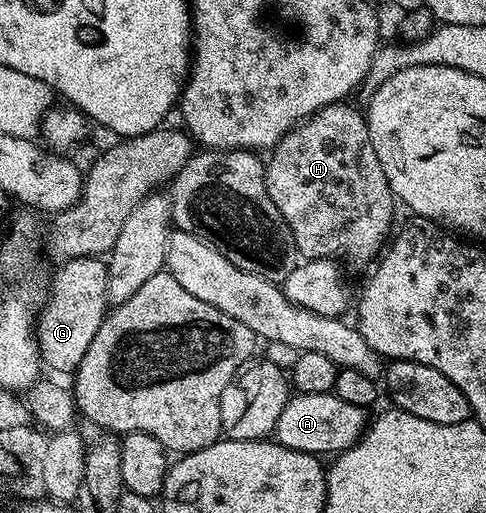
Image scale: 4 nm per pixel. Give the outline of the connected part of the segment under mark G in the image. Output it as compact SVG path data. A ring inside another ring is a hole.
M79 257L63 262L60 269L52 277L52 286L47 286L43 305L39 306L36 319L36 342L40 348L40 359L45 366L57 369L60 373L71 374L82 363L82 355L90 347L94 335L98 335L98 327L102 327L105 317L110 312L108 300L108 266L100 257Z

